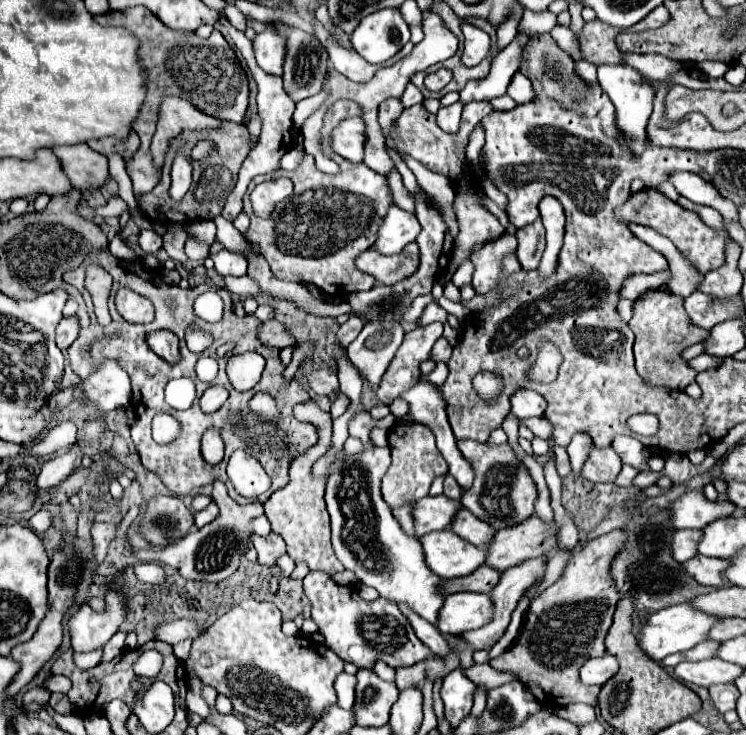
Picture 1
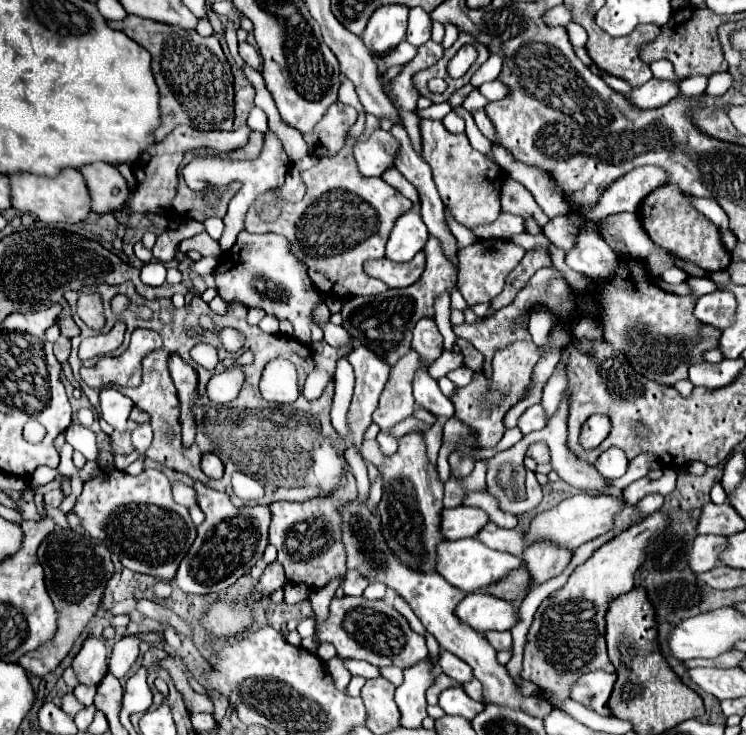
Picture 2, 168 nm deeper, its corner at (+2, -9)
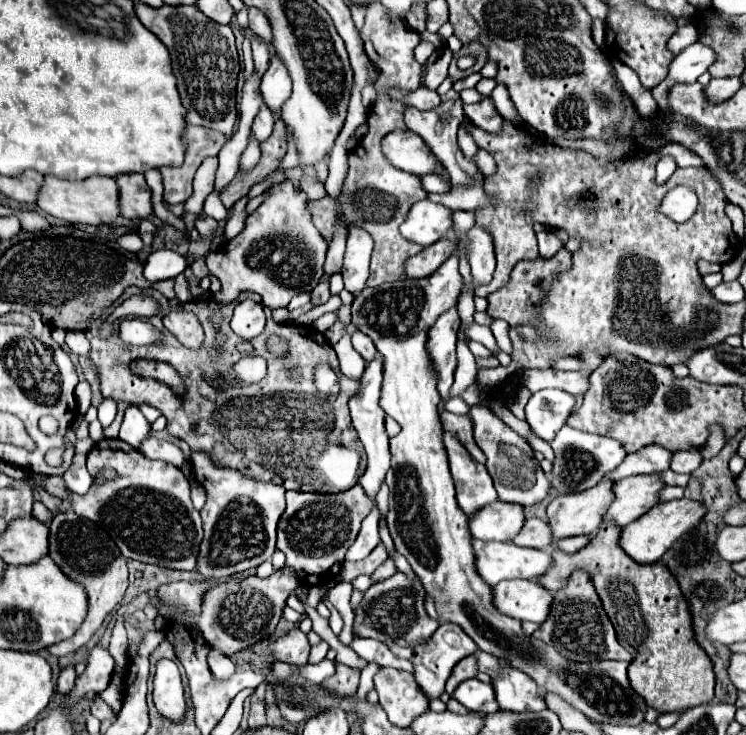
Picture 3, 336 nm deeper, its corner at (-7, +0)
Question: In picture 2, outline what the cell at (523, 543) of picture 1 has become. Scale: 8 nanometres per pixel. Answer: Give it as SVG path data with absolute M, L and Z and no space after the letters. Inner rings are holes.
M578 494L578 496L566 498L558 506L554 506L552 510L546 510L546 512L540 512L534 516L528 530L524 530L524 544L532 546L536 542L550 542L550 544L556 544L560 548L576 550L578 546L606 534L612 528L614 516L620 512L622 506L624 506L624 500L604 496L604 494L602 496Z

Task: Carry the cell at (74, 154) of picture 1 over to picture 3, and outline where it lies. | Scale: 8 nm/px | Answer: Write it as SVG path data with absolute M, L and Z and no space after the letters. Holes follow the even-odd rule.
M141 173L121 175L115 179L121 189L121 215L127 219L147 219L153 215L151 189Z

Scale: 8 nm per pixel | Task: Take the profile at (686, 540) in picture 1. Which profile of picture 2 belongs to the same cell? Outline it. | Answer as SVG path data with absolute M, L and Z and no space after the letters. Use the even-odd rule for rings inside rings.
M696 536L690 548L688 564L694 572L708 572L718 564L718 554L724 548L724 536Z

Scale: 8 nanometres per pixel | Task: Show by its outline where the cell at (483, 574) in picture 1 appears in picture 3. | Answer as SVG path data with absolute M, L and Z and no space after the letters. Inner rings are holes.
M603 521L597 535L577 553L569 555L553 549L553 569L537 581L551 593L563 589L575 569L587 571L593 579L605 613L613 621L617 639L635 659L629 665L631 687L659 713L685 711L703 703L711 703L715 673L709 655L699 647L693 635L689 603L683 597L677 579L663 563L641 565L633 561L619 545L621 527Z

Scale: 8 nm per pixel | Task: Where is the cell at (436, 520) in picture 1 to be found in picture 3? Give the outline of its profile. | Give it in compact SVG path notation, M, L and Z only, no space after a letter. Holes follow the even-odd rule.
M495 501L483 507L473 519L469 519L469 529L475 539L481 541L513 541L525 523L525 507L517 503Z

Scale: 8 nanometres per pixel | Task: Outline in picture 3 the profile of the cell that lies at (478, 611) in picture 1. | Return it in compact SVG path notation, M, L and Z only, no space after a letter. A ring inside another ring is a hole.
M533 579L501 581L493 587L493 595L495 605L501 613L535 623L543 623L549 617L553 603L553 593L549 593Z

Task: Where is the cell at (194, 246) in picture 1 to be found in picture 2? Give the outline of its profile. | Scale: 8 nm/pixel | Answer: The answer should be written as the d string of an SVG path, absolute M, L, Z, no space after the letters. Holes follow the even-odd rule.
M202 232L202 234L194 236L194 238L182 240L180 246L178 246L178 250L180 250L182 254L188 254L190 250L196 250L196 252L200 252L202 256L212 256L212 258L220 258L220 254L222 254L218 242L216 242L214 238L210 238L206 232Z

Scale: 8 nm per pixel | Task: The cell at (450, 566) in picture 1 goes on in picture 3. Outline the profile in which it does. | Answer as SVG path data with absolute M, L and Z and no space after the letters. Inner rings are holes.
M473 539L473 549L477 571L489 585L497 585L505 579L537 579L553 565L547 551L517 547L515 543Z

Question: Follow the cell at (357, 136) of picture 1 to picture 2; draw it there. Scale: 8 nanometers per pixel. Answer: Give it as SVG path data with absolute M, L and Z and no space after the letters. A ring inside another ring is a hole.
M374 130L370 138L360 140L354 150L354 160L362 176L380 176L388 166L392 166L392 154L396 154L396 144L392 136L384 130Z

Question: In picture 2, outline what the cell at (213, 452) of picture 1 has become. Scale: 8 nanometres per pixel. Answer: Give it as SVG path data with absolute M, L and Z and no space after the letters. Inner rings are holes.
M204 454L204 458L202 458L202 472L208 478L222 478L222 474L224 474L222 460L216 454Z

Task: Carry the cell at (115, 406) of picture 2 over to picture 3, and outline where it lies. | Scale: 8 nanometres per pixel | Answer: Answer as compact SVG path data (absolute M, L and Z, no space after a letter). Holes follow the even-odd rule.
M129 407L125 411L125 419L123 419L121 429L119 429L119 439L129 443L131 447L139 449L141 443L151 437L151 433L153 433L151 423L147 423L147 419L139 411L139 407Z

